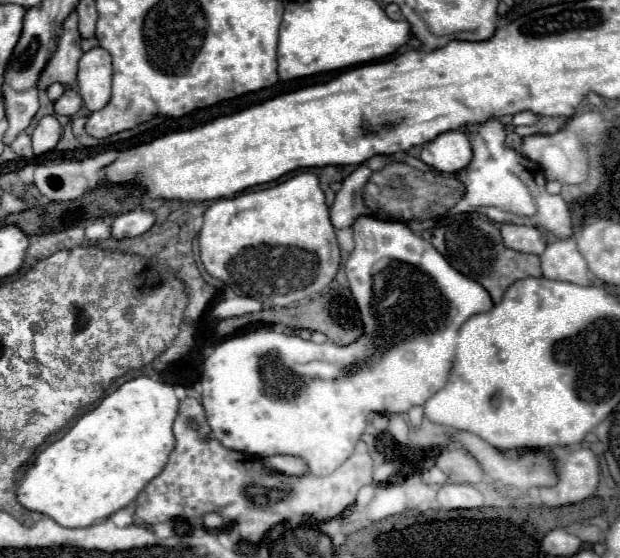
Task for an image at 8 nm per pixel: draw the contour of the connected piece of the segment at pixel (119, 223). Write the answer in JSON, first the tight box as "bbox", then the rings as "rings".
{"bbox":[111,211,155,239],"rings":[[[129,211],[111,223],[111,237],[115,239],[129,239],[129,237],[139,237],[149,227],[155,223],[155,215],[149,211]]]}

